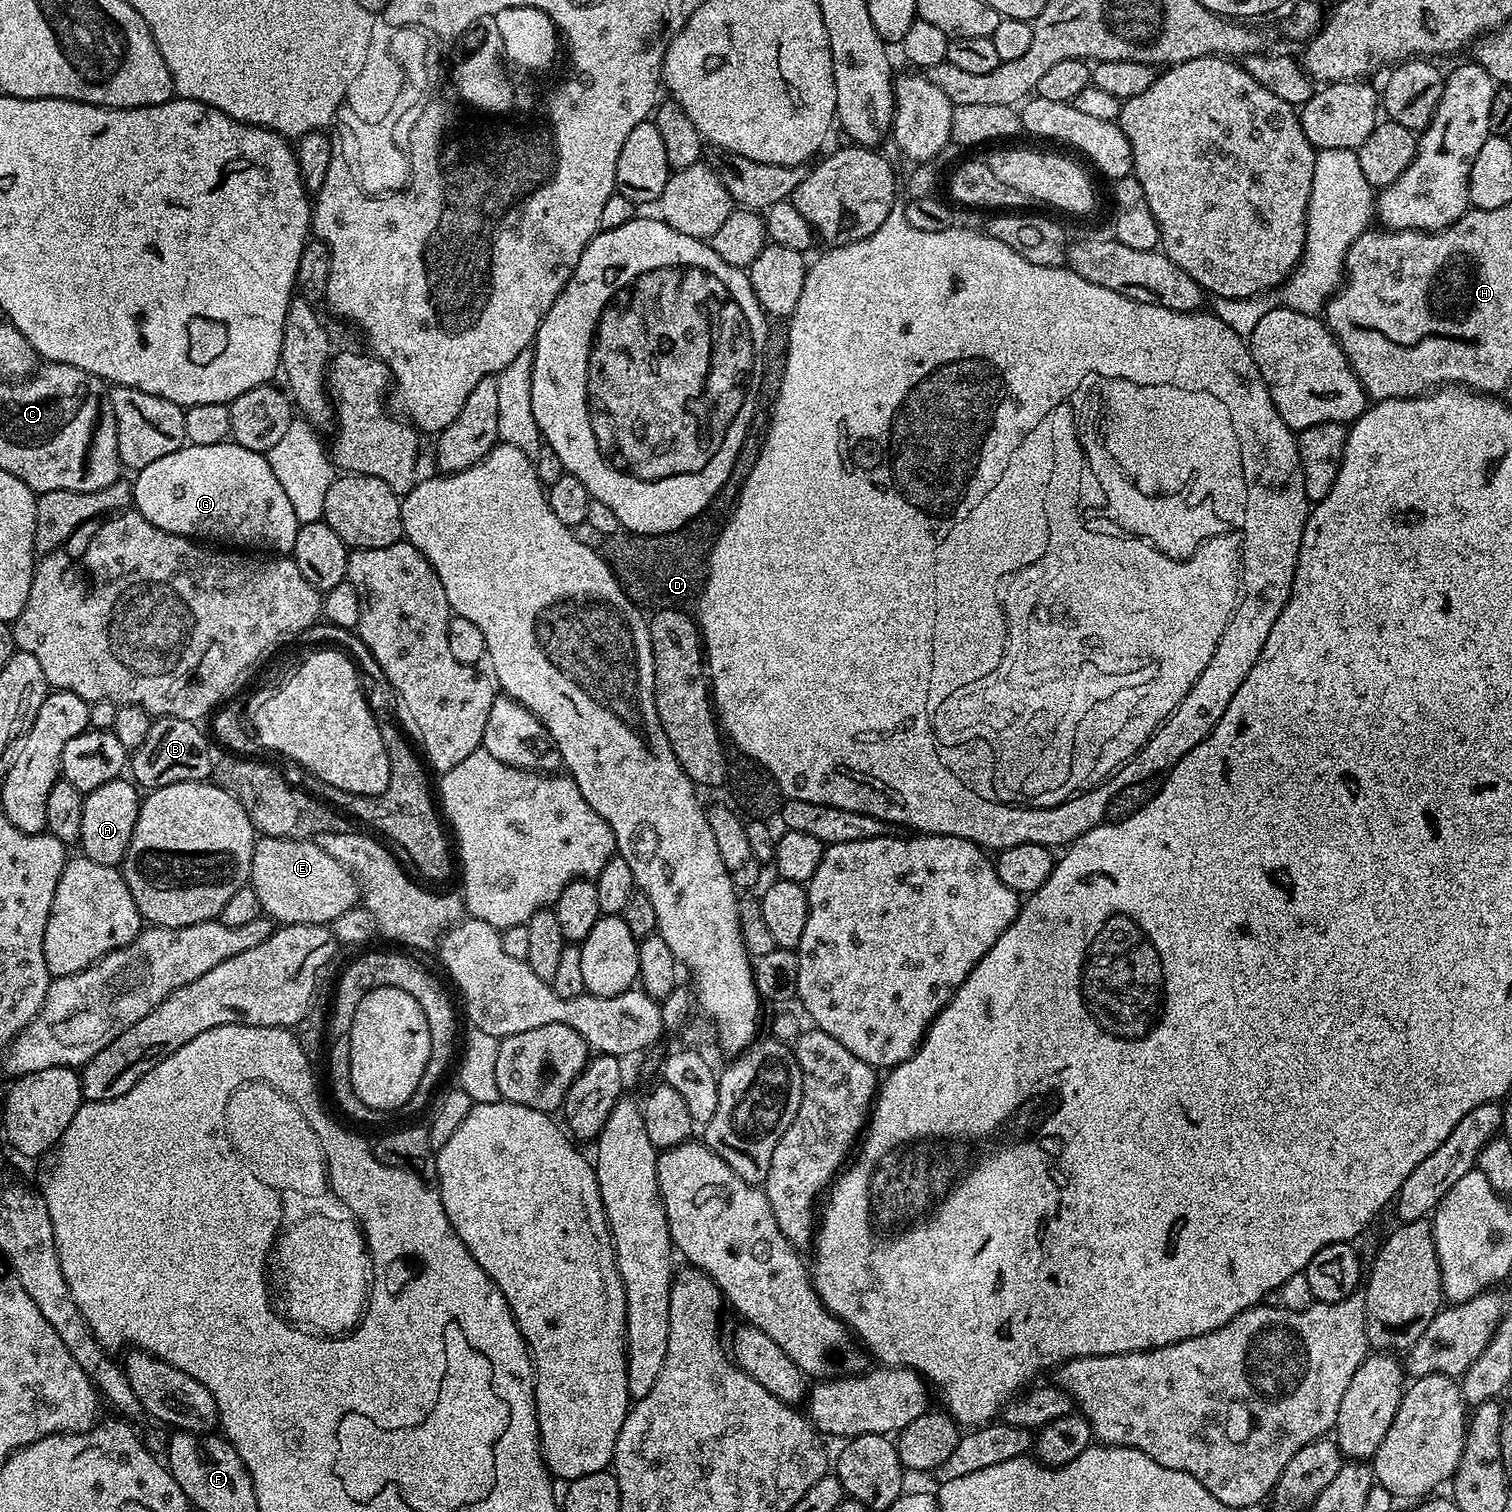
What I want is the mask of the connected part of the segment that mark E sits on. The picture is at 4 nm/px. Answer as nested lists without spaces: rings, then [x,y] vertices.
[[[260,836],[252,855],[250,886],[258,894],[261,909],[281,925],[328,926],[339,915],[357,907],[361,899],[356,877],[312,840]]]

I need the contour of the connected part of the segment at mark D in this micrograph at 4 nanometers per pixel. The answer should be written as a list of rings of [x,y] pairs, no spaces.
[[[756,463],[742,478],[742,484],[736,492],[722,490],[713,498],[703,512],[700,512],[677,532],[663,532],[661,536],[643,536],[637,532],[619,531],[615,536],[607,537],[607,560],[616,560],[617,571],[623,576],[624,584],[630,586],[637,601],[653,604],[653,609],[661,616],[683,616],[692,625],[696,638],[696,652],[705,662],[710,659],[708,652],[708,632],[704,632],[704,596],[708,592],[708,584],[712,584],[712,556],[716,556],[716,548],[720,548],[720,540],[724,540],[724,532],[732,528],[732,520],[736,520],[736,512],[740,512],[740,504],[744,504],[744,491],[748,488],[748,480],[758,474],[760,465]]]

